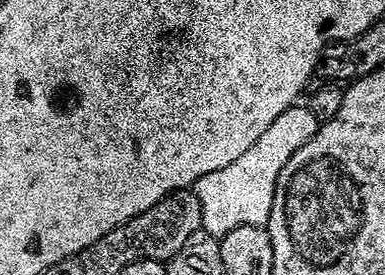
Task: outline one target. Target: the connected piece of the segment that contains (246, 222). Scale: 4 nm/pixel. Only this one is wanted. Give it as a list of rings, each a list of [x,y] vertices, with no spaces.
[[[305,105],[287,109],[235,165],[227,165],[227,169],[219,169],[219,173],[211,173],[195,184],[195,194],[203,209],[203,230],[209,235],[223,237],[240,227],[265,227],[271,217],[271,209],[275,205],[275,189],[279,185],[279,177],[283,169],[287,169],[287,161],[303,149],[316,137],[319,124],[315,114]]]

